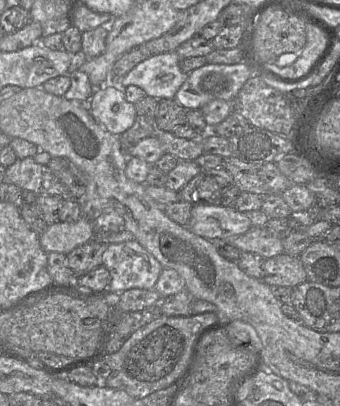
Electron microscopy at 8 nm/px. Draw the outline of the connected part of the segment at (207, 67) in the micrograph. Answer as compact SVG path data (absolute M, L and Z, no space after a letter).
M243 61L236 64L206 63L188 74L174 99L186 110L201 109L216 99L232 102L253 75Z

